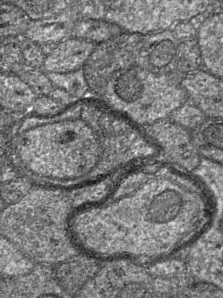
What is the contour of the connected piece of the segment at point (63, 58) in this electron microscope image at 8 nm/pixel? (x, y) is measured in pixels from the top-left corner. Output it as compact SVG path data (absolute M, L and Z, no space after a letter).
M68 37L45 56L42 70L45 73L68 73L82 69L95 47L96 43L91 40Z

